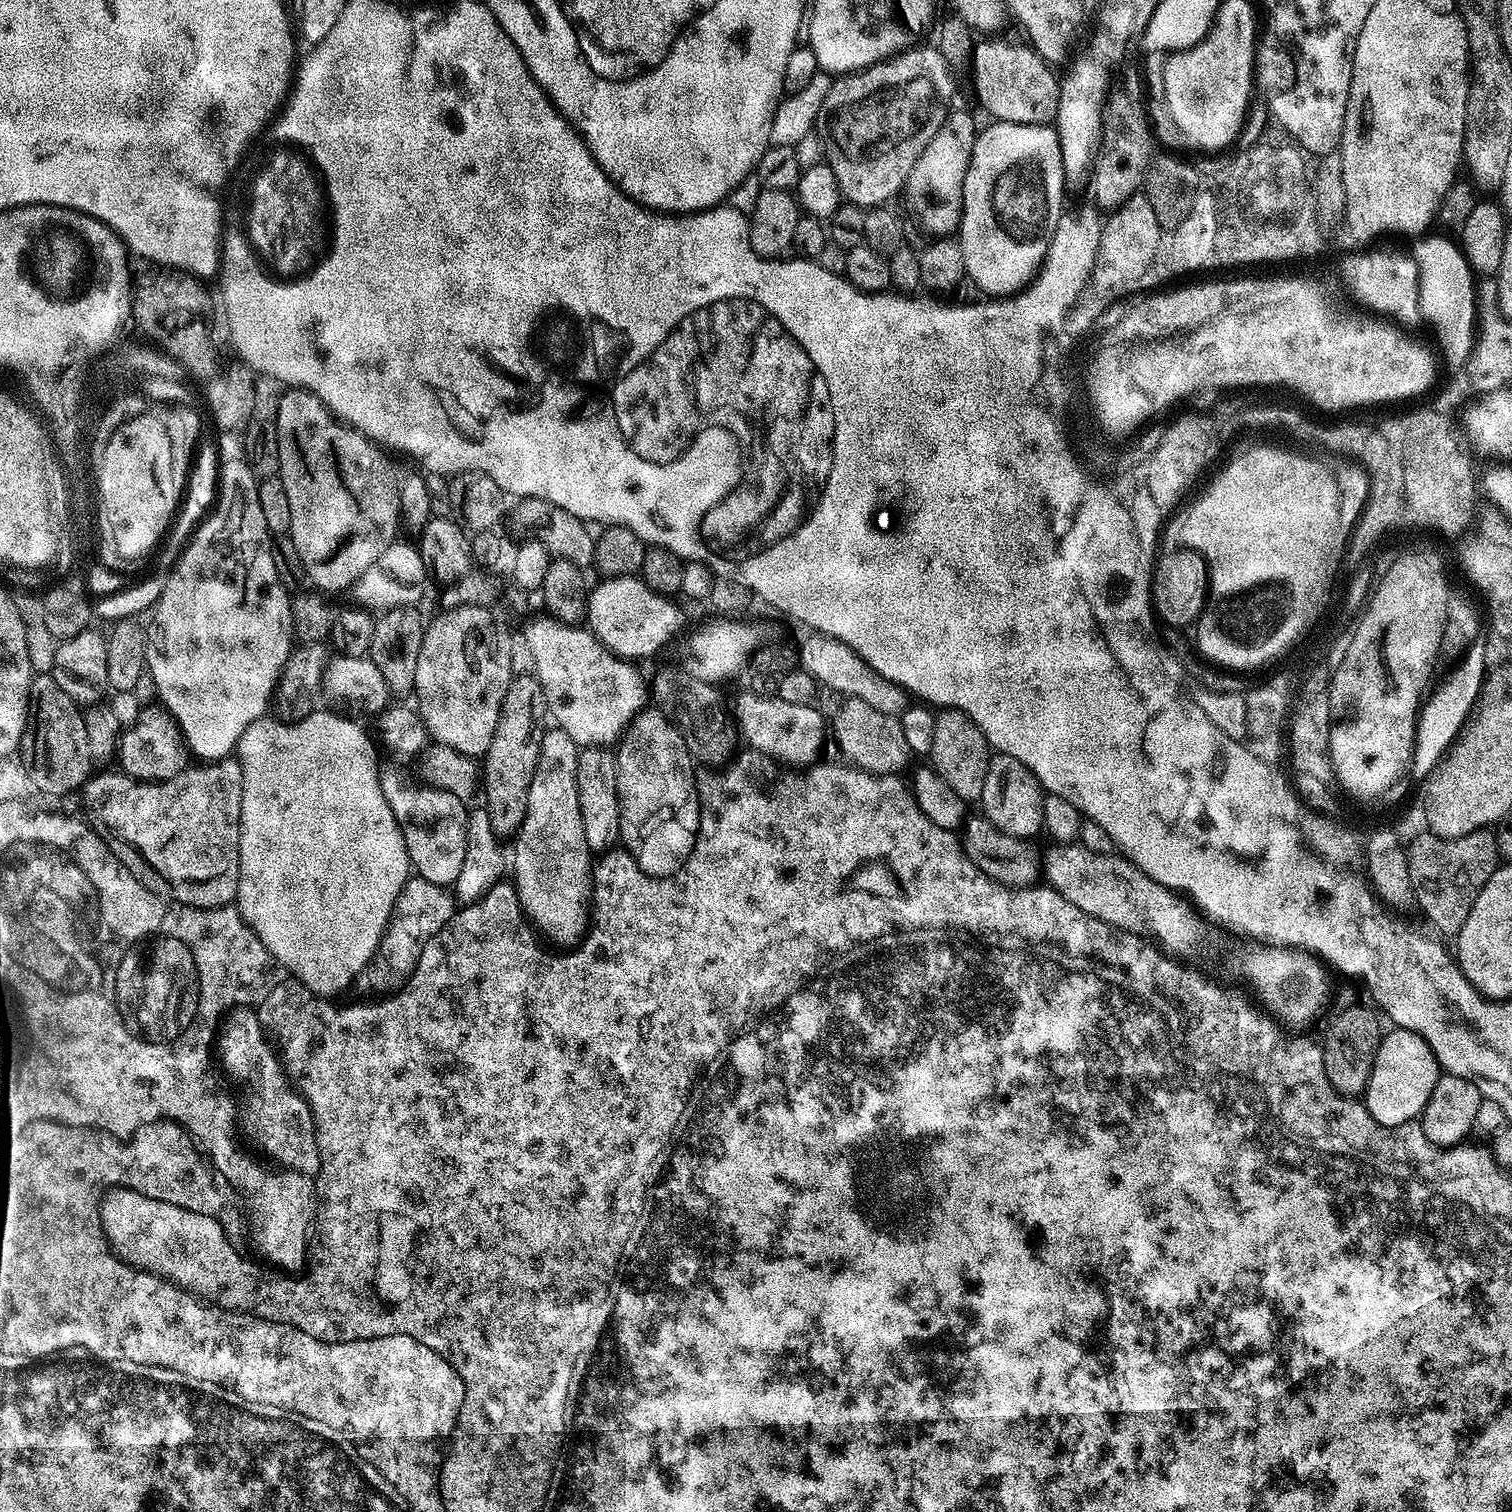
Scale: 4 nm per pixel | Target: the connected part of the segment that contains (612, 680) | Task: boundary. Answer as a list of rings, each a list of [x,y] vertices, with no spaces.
[[[549,616],[534,621],[526,630],[526,646],[534,664],[533,673],[543,688],[553,723],[562,728],[577,747],[609,747],[615,745],[637,713],[647,707],[650,688],[647,679],[631,661],[615,655],[586,628],[563,624]]]

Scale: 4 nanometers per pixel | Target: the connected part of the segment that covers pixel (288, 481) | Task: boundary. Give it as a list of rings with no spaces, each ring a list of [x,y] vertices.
[[[288,388],[285,393],[276,408],[274,423],[278,434],[279,478],[290,498],[290,537],[313,589],[324,594],[343,588],[345,591],[386,554],[391,544],[397,543],[396,531],[402,528],[401,477],[396,476],[388,461],[389,453],[381,445],[373,444],[361,432],[337,420],[313,392]]]

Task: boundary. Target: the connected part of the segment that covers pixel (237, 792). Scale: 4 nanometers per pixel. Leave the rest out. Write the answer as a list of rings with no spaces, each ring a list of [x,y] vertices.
[[[225,758],[215,762],[204,762],[201,768],[189,766],[177,776],[169,780],[135,780],[132,776],[121,774],[119,771],[108,772],[105,776],[93,775],[84,785],[82,792],[92,799],[92,808],[100,819],[99,827],[109,844],[112,852],[125,864],[125,866],[137,876],[147,888],[153,892],[159,892],[161,896],[175,900],[178,904],[188,904],[191,908],[223,908],[231,905],[236,899],[238,882],[240,881],[240,815],[242,814],[242,769],[240,761],[236,758]]]

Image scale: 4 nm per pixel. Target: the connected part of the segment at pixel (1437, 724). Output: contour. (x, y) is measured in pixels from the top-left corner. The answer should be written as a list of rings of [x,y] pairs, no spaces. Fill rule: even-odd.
[[[1477,640],[1473,643],[1464,653],[1462,659],[1453,668],[1455,669],[1452,674],[1448,675],[1432,694],[1431,692],[1429,693],[1429,696],[1421,705],[1421,709],[1418,713],[1416,744],[1413,748],[1412,763],[1410,765],[1411,777],[1418,782],[1427,779],[1429,773],[1432,772],[1441,756],[1444,755],[1445,750],[1452,744],[1452,741],[1456,739],[1457,733],[1460,732],[1464,720],[1468,716],[1477,695],[1480,693],[1480,688],[1488,668],[1488,665],[1486,666],[1486,648],[1483,645],[1483,641]]]

